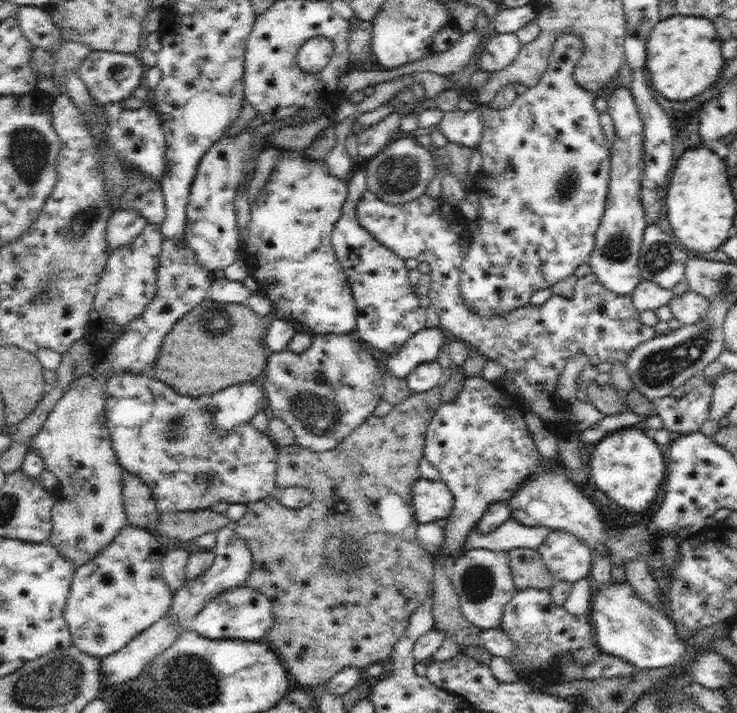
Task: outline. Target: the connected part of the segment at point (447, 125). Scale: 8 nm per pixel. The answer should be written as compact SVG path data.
M480 107L468 111L458 108L445 112L438 126L440 126L440 132L450 142L477 148L482 138L482 128L484 128Z

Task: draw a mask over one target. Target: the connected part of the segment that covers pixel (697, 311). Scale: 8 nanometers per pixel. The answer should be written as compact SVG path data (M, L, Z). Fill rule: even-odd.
M689 290L683 294L674 295L667 305L670 306L674 318L677 318L682 325L687 325L700 321L706 315L710 300Z

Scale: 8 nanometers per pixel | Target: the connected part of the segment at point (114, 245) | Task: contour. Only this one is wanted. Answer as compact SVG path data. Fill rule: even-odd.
M134 208L116 209L110 216L110 224L106 226L106 239L110 245L110 253L122 245L126 245L138 236L148 224L146 217Z

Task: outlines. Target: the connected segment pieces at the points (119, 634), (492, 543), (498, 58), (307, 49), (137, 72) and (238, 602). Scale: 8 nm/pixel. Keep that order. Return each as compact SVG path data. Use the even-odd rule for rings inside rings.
M127 524L106 548L76 569L63 612L74 646L82 652L100 658L117 654L133 638L168 613L174 592L162 577L162 556L169 549L166 538L160 538L154 532Z
M512 518L506 520L496 530L482 533L478 525L466 535L460 553L467 549L486 548L493 551L510 551L515 548L537 549L550 535L552 529L544 526L524 526L516 523Z
M498 33L480 46L478 66L481 70L487 70L490 73L504 70L516 59L521 46L515 33Z
M314 36L306 40L296 53L296 62L304 72L322 72L329 67L334 57L334 42L324 36Z
M94 49L88 53L78 67L80 79L84 81L96 103L100 105L124 100L130 101L132 92L140 86L145 71L146 68L137 54Z
M240 585L222 591L216 598L206 603L196 617L188 621L188 629L195 630L202 637L212 640L232 638L232 640L265 641L272 624L274 624L272 601L264 593Z

